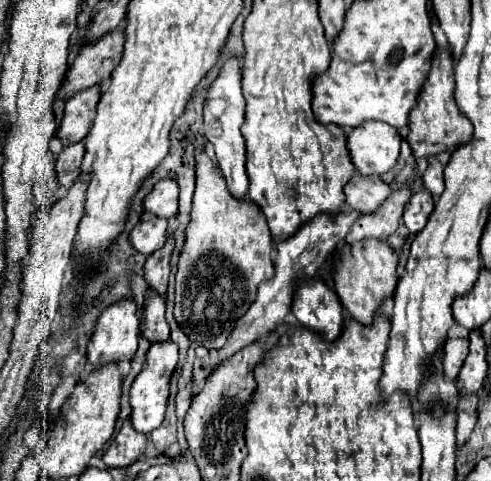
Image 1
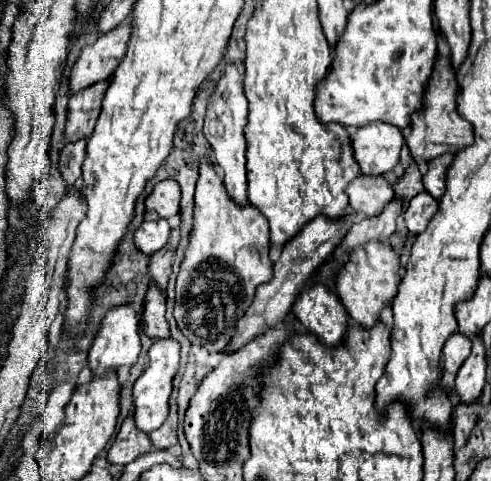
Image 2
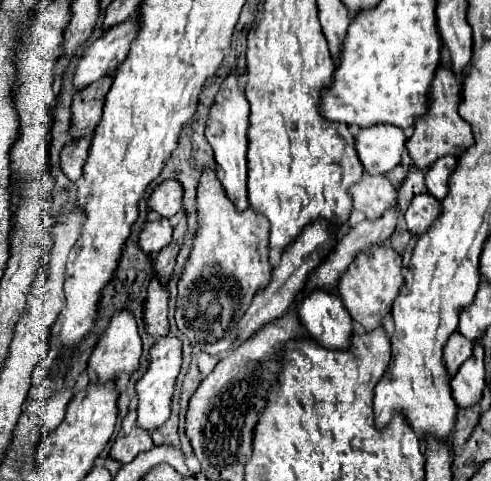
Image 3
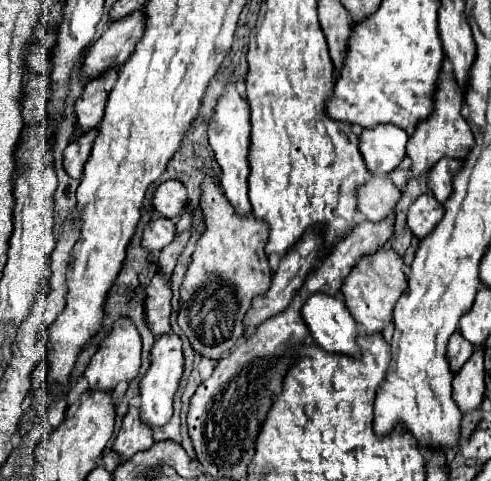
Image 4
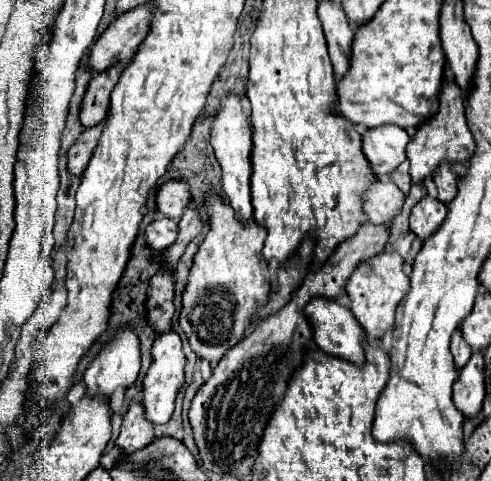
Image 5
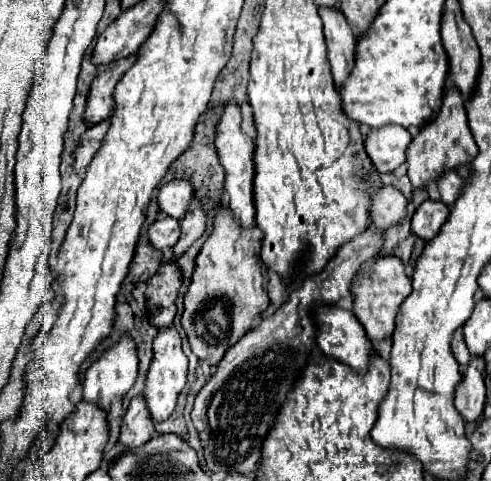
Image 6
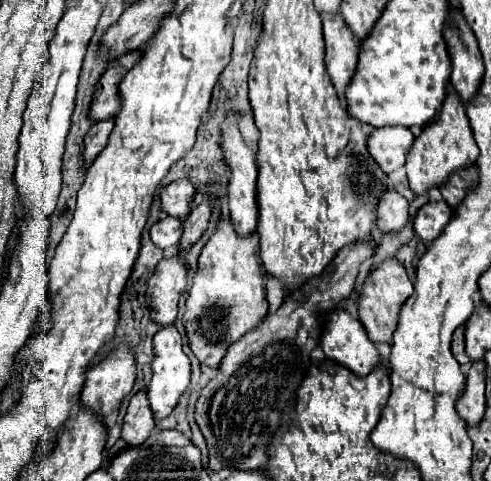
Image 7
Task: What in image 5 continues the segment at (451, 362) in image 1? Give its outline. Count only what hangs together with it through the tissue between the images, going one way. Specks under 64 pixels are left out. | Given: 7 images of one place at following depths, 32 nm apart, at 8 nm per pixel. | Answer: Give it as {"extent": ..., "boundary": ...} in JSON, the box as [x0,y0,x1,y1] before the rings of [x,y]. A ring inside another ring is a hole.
{"extent":[450,330,472,370],"boundary":[[[456,330],[452,334],[452,340],[450,340],[450,350],[452,350],[452,358],[454,358],[454,364],[458,370],[464,368],[464,364],[470,360],[472,356],[472,348],[468,348],[468,342],[462,338],[462,332]]]}

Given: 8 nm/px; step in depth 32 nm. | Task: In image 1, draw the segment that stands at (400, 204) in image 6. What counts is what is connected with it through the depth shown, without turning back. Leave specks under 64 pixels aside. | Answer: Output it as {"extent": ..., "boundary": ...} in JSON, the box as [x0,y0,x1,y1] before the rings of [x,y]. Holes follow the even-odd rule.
{"extent":[344,172,390,214],"boundary":[[[358,172],[344,186],[346,206],[360,210],[364,214],[374,212],[388,198],[390,192],[390,186],[378,176],[358,176]]]}

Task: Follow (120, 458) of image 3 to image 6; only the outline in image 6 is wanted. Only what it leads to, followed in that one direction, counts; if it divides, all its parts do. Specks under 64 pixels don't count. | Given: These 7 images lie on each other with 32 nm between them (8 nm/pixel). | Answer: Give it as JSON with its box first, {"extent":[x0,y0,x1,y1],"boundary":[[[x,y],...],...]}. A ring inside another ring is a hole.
{"extent":[118,398,154,450],"boundary":[[[132,398],[126,416],[122,418],[122,432],[118,442],[124,444],[126,450],[136,450],[144,446],[154,434],[154,422],[148,416],[148,408],[144,398]]]}

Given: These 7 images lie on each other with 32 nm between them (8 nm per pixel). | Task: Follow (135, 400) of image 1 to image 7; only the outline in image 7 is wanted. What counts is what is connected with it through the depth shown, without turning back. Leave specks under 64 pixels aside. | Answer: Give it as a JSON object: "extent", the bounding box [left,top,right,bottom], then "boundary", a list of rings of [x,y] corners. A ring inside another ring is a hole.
{"extent":[146,324,190,420],"boundary":[[[174,324],[162,326],[153,338],[154,360],[152,360],[152,378],[146,384],[146,396],[148,396],[150,408],[154,412],[154,420],[166,418],[174,410],[180,394],[190,384],[190,360],[188,360],[188,356],[182,348],[181,335],[176,334],[176,332],[178,330],[176,330]]]}

